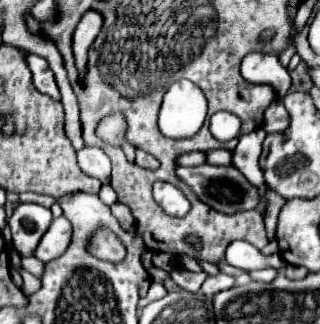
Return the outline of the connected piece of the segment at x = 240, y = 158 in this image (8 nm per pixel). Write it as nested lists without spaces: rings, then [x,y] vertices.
[[[258,128],[256,132],[250,132],[246,136],[240,136],[238,146],[232,152],[232,166],[238,168],[254,186],[258,186],[260,194],[262,194],[262,204],[258,206],[260,212],[264,212],[264,178],[262,178],[262,170],[258,166],[258,158],[262,154],[262,142],[264,142],[266,132],[262,128]]]

